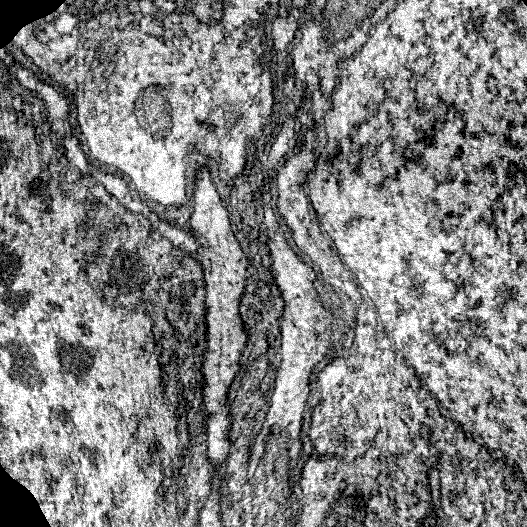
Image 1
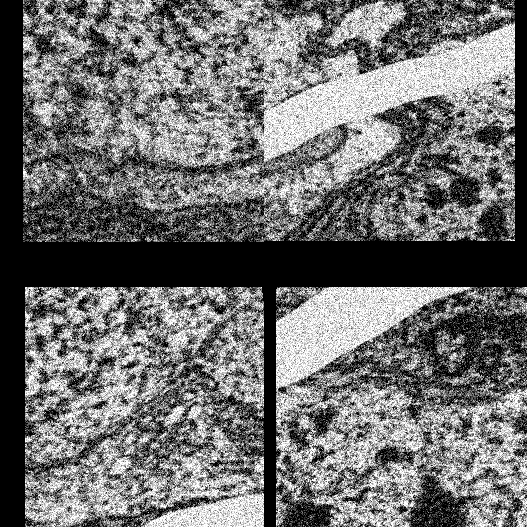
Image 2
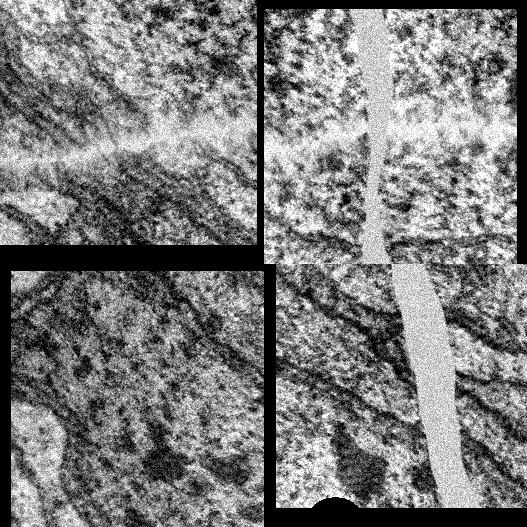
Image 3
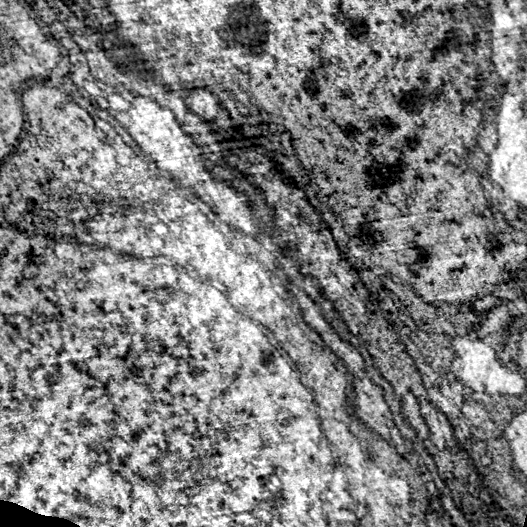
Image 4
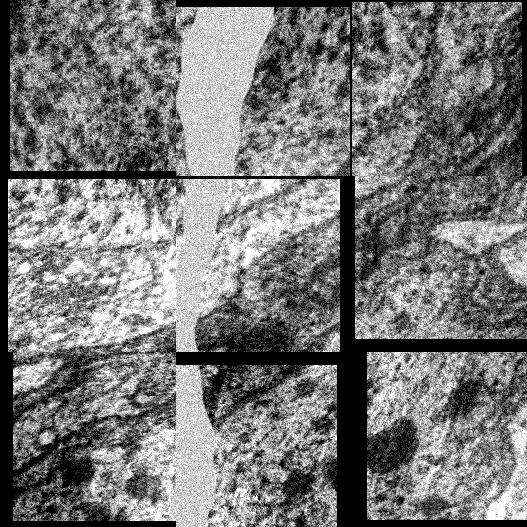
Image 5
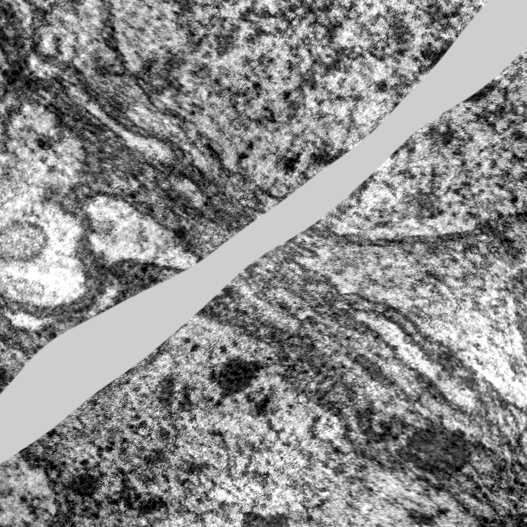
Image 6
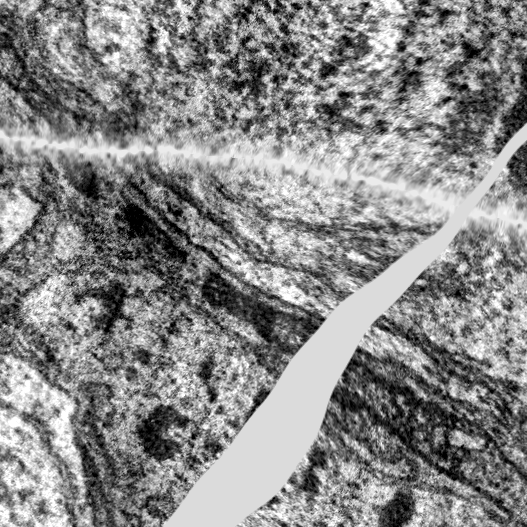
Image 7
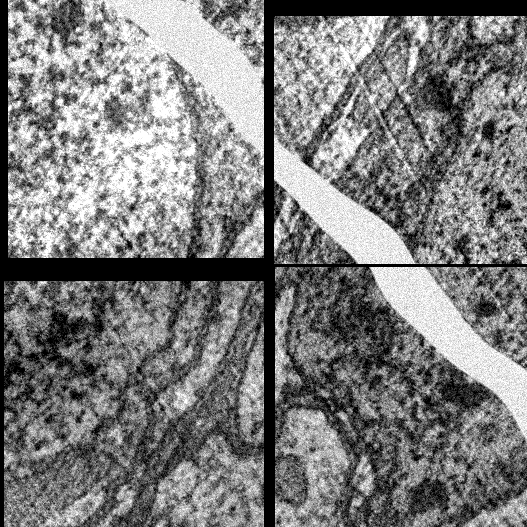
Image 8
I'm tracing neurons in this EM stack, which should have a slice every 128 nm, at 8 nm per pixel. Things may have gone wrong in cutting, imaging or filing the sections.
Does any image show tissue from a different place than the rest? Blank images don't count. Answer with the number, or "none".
none

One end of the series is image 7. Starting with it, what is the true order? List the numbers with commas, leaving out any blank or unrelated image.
7, 4, 3, 5, 2, 6, 8, 1

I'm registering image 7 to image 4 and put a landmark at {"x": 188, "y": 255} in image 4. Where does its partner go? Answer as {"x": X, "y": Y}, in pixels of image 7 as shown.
{"x": 312, "y": 238}

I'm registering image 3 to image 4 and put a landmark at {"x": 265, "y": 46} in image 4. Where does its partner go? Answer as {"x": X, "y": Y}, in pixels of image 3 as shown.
{"x": 338, "y": 454}

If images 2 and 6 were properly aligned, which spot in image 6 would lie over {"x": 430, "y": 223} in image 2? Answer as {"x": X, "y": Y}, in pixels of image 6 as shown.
{"x": 72, "y": 423}

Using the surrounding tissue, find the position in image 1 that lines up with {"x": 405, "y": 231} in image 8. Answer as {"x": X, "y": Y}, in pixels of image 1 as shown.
{"x": 177, "y": 354}

